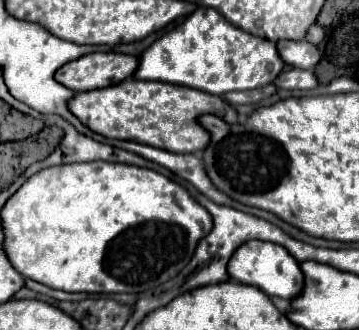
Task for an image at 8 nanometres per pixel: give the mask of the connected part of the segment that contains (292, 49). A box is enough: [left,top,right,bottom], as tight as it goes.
[277,40,321,68]

